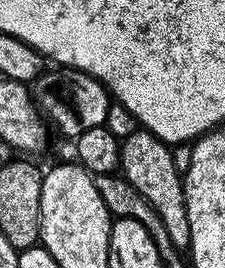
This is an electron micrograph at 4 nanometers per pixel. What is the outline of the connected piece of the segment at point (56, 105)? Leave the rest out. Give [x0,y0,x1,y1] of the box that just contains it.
[30,66,114,137]

